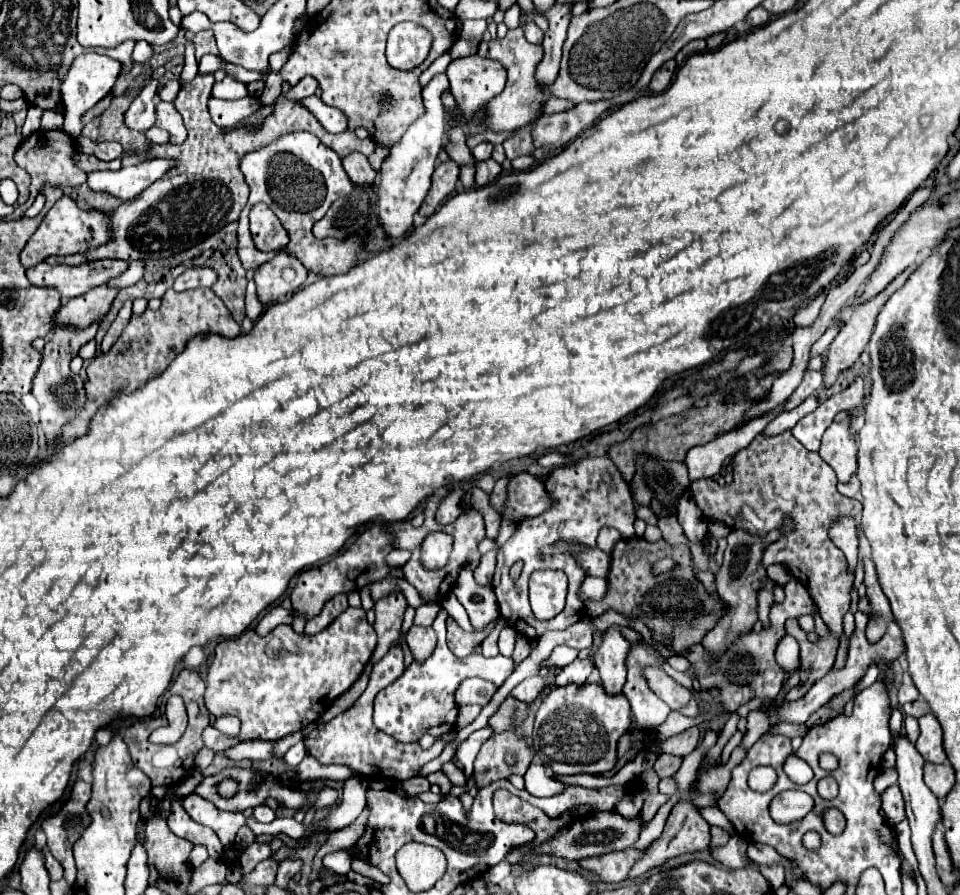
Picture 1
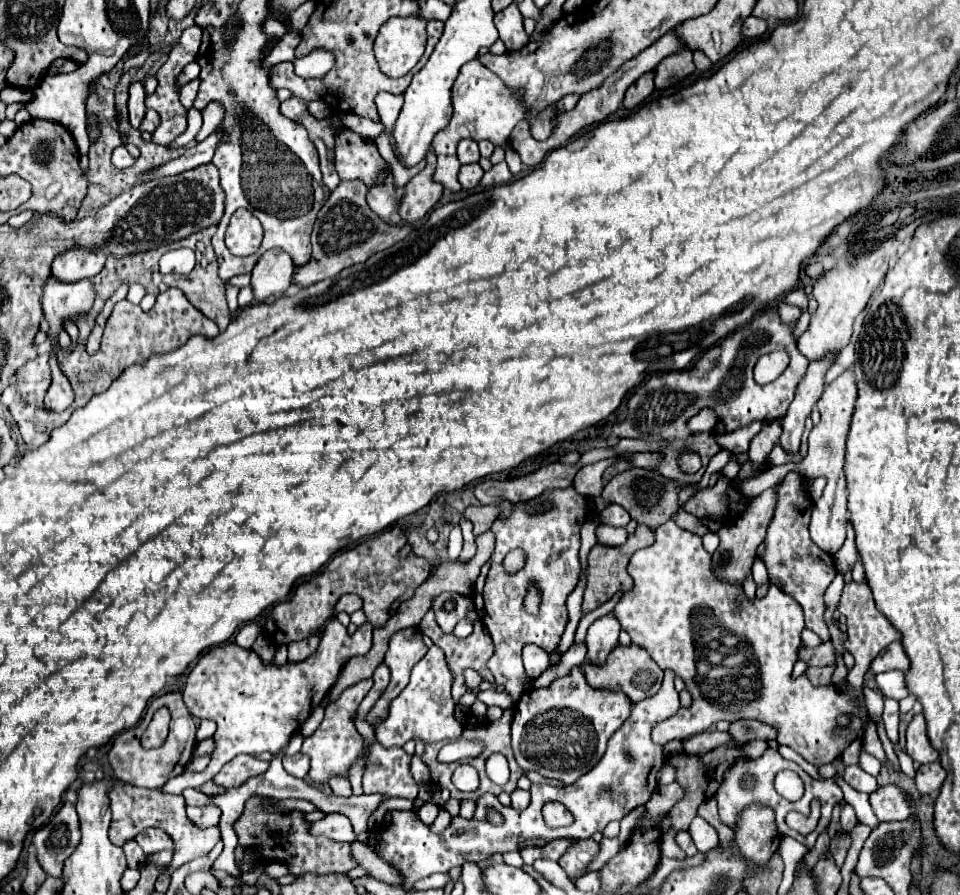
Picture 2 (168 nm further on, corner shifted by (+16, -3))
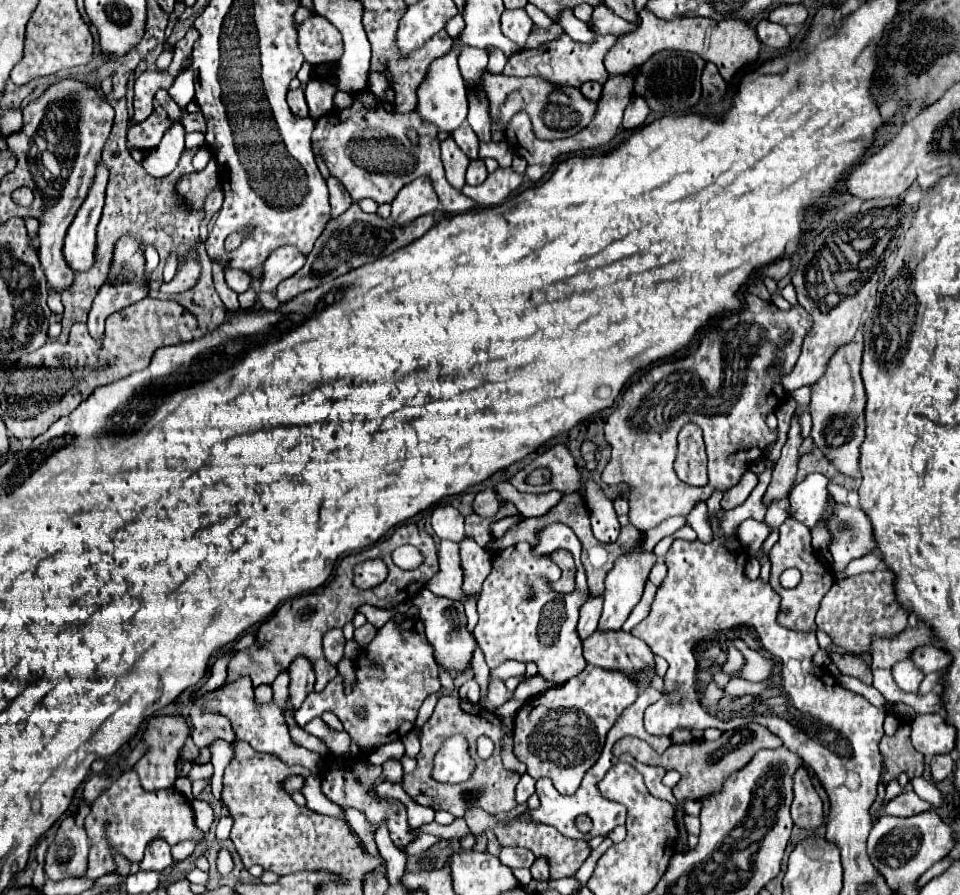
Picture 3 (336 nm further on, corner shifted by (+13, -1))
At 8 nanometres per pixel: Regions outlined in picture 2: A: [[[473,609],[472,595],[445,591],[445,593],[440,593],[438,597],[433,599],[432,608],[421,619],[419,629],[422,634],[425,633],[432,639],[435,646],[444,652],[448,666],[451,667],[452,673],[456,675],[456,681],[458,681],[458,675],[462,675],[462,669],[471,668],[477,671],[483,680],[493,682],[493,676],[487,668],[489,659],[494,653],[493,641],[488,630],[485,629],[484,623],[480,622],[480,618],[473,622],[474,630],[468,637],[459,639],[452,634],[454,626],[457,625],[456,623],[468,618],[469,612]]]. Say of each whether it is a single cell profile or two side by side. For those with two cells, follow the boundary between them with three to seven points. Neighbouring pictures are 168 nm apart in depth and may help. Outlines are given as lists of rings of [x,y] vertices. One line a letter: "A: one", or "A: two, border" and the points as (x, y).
A: two, border (432, 608), (437, 625), (443, 632), (451, 634)

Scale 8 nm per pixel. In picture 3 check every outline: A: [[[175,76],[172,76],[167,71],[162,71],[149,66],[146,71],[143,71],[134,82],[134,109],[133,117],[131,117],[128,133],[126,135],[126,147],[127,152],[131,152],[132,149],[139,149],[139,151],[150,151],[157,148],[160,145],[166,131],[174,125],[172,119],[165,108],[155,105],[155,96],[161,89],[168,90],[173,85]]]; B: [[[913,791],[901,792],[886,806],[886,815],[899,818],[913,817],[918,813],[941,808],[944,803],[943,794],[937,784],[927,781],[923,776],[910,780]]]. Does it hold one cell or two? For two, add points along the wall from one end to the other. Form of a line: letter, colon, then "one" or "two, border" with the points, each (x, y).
A: two, border (156, 105), (154, 110), (144, 120), (138, 123), (130, 123)
B: two, border (913, 790), (923, 798), (933, 807)

